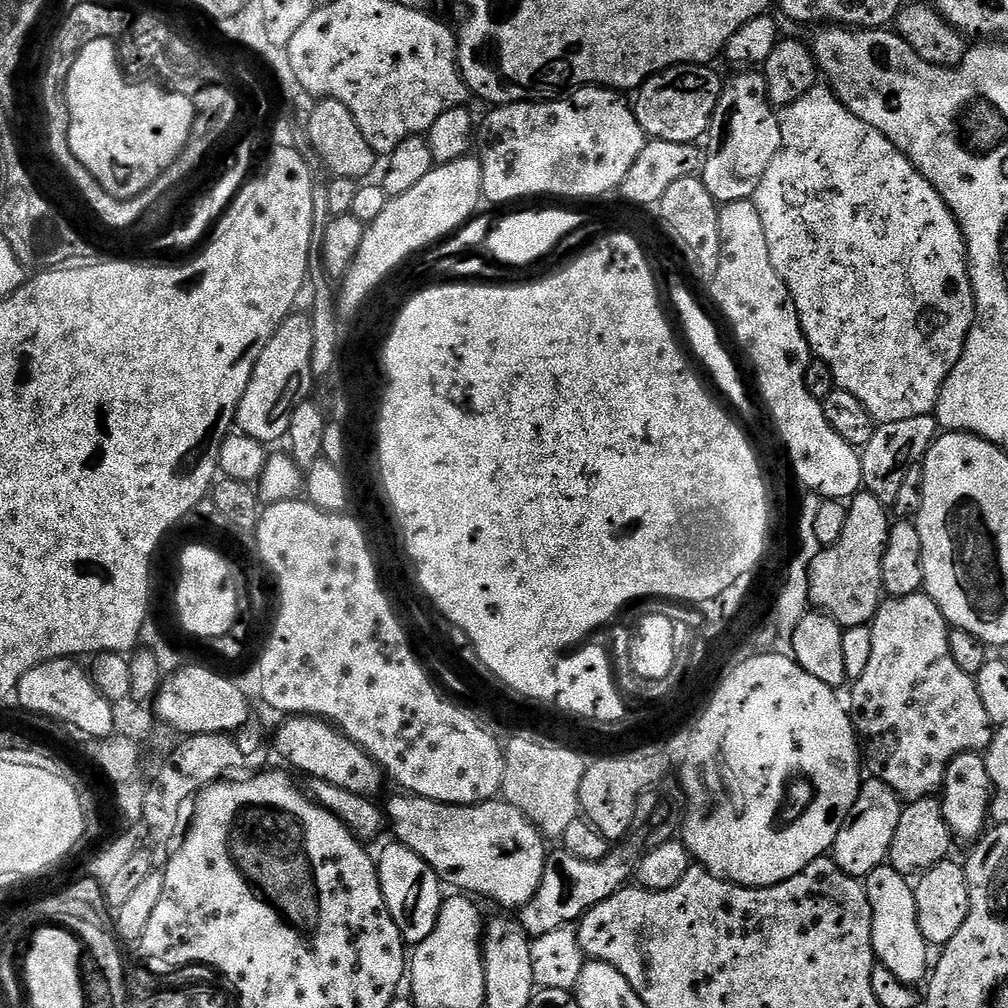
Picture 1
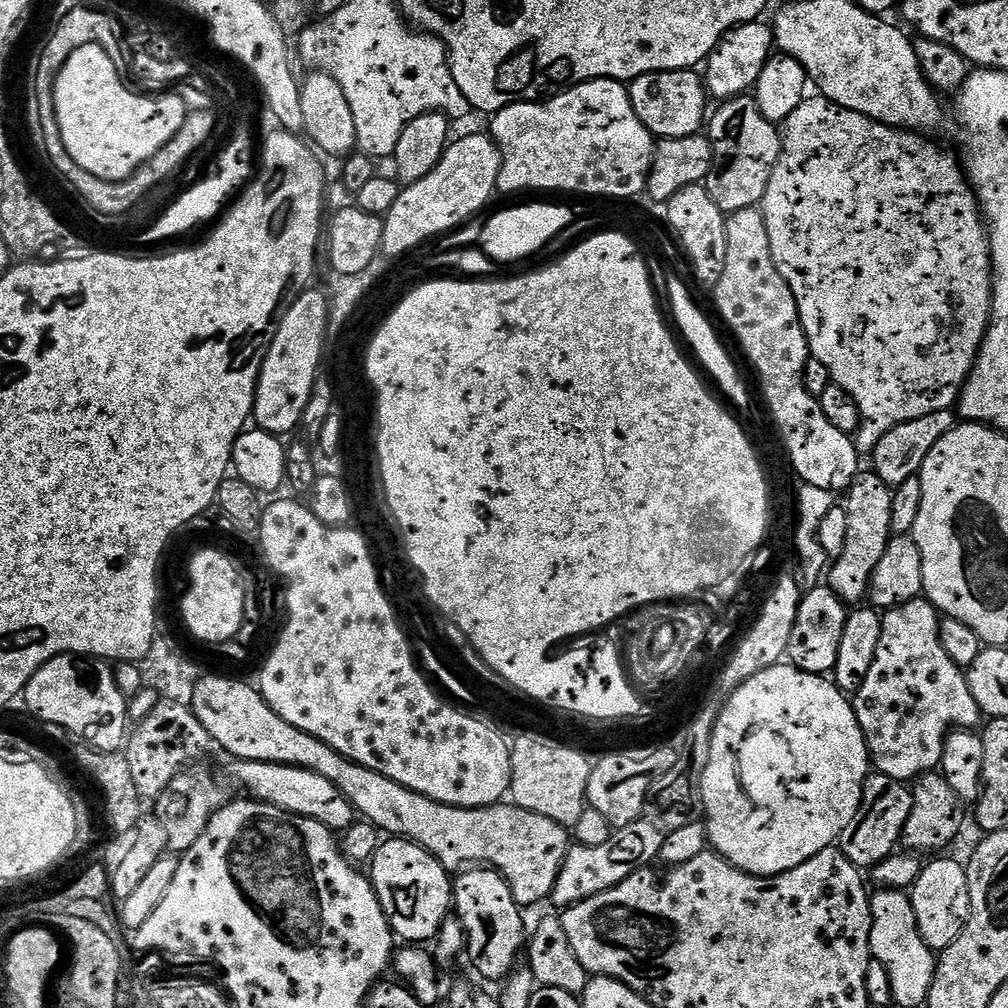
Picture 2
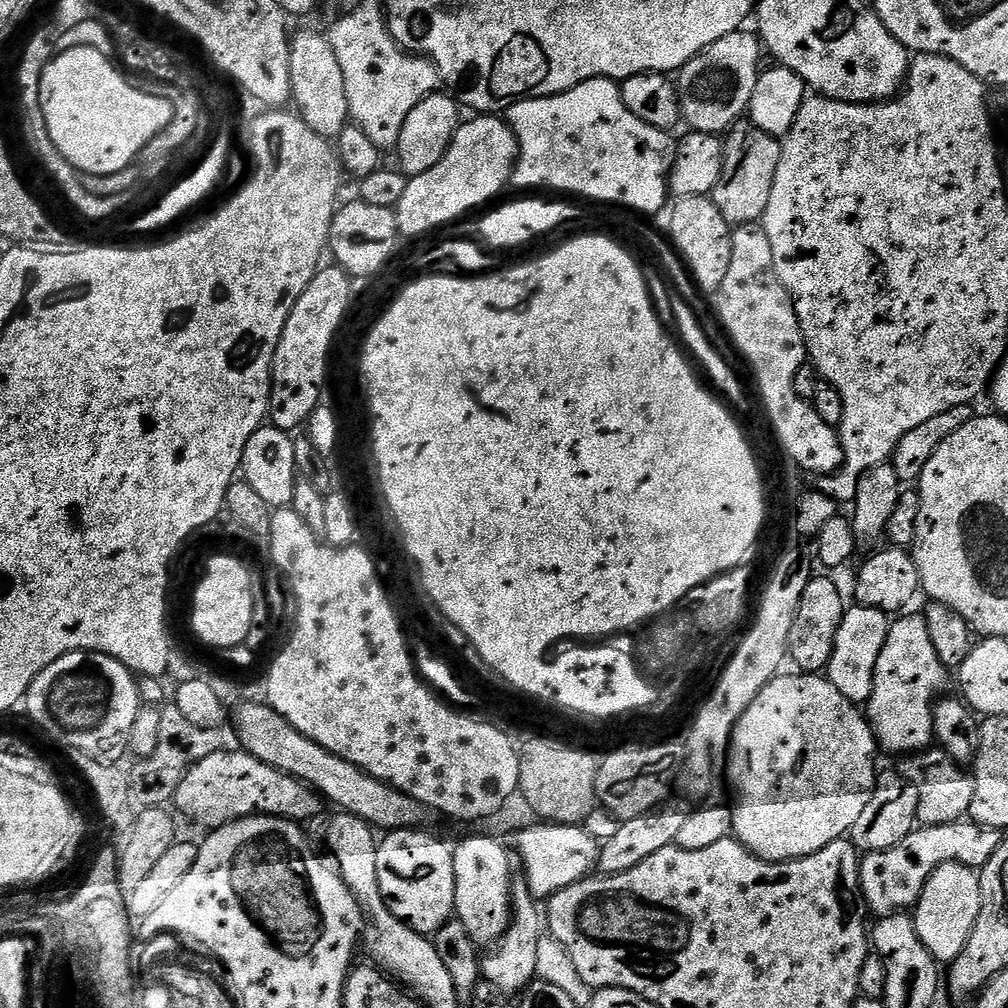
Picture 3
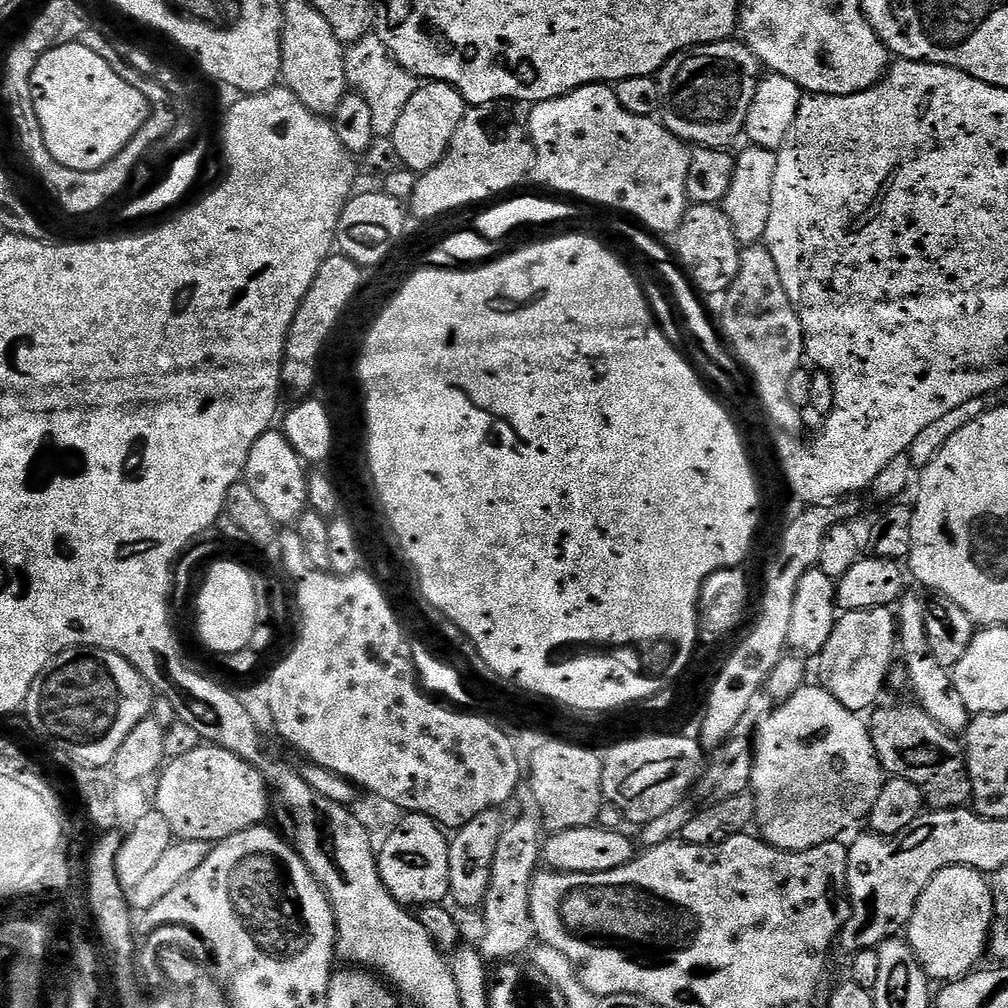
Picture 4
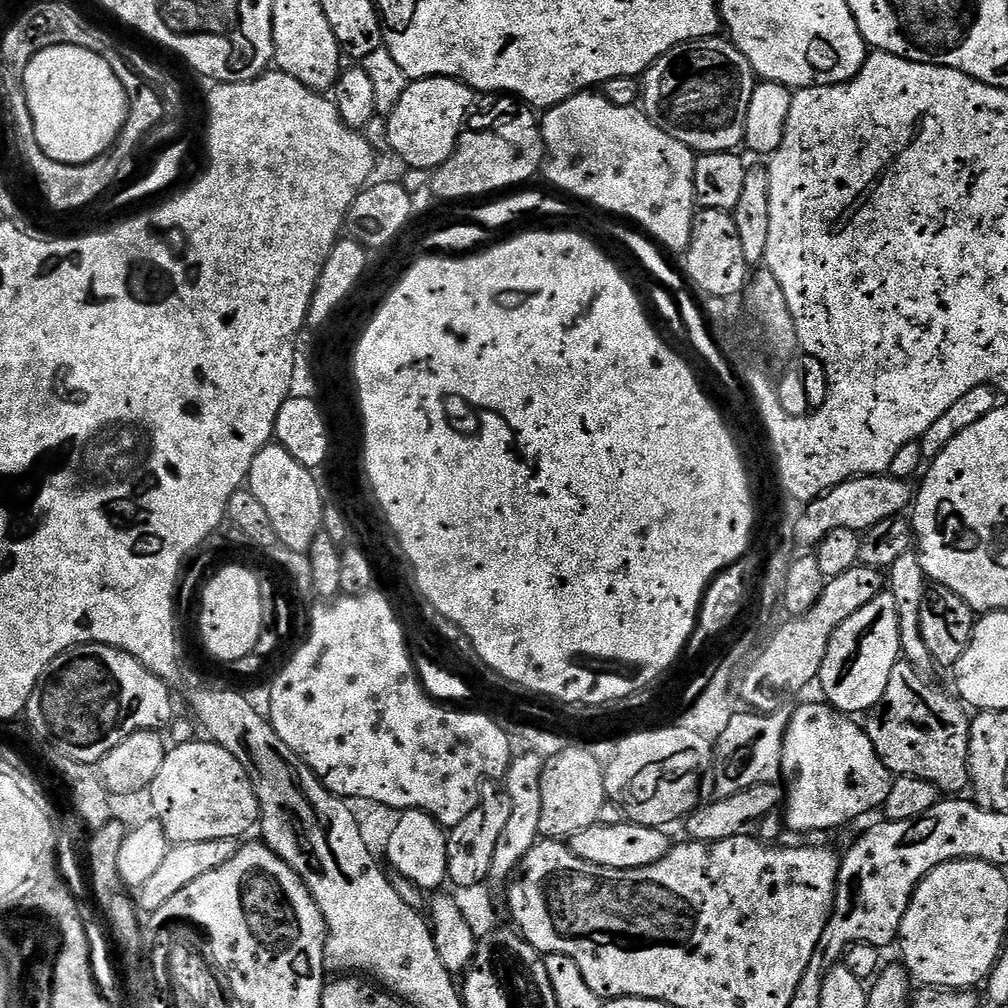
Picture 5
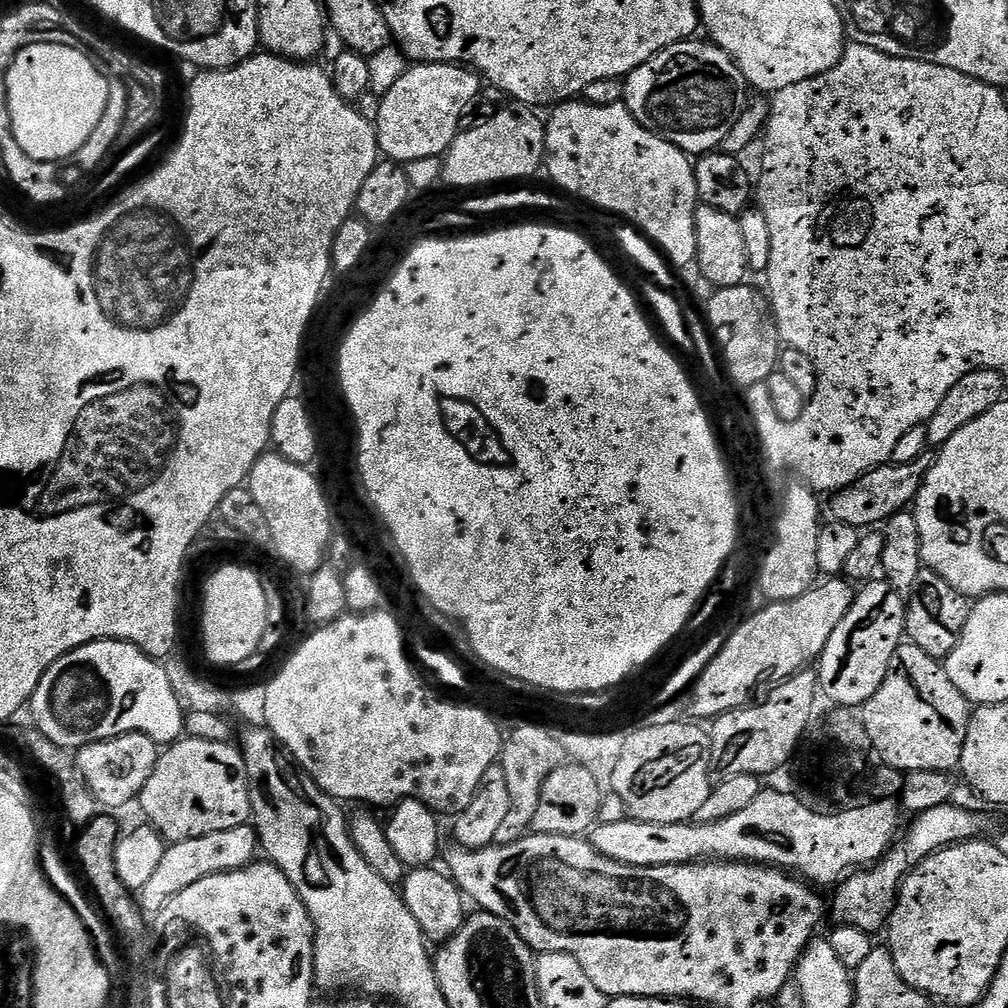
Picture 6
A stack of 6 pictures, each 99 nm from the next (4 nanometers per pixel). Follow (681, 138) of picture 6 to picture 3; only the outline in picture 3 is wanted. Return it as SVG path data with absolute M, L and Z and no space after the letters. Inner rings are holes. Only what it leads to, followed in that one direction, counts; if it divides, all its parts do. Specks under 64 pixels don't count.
M748 30L726 34L726 38L702 50L680 69L680 114L683 123L688 123L691 131L724 134L747 113L754 86L762 71L762 44L753 33L752 36Z

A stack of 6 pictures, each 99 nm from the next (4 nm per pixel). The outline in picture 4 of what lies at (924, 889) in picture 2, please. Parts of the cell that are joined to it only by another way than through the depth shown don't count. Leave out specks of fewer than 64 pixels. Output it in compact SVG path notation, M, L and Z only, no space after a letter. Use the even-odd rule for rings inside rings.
M959 864L943 868L922 890L906 929L906 939L929 981L961 980L977 967L990 944L992 931L992 886L989 877Z

